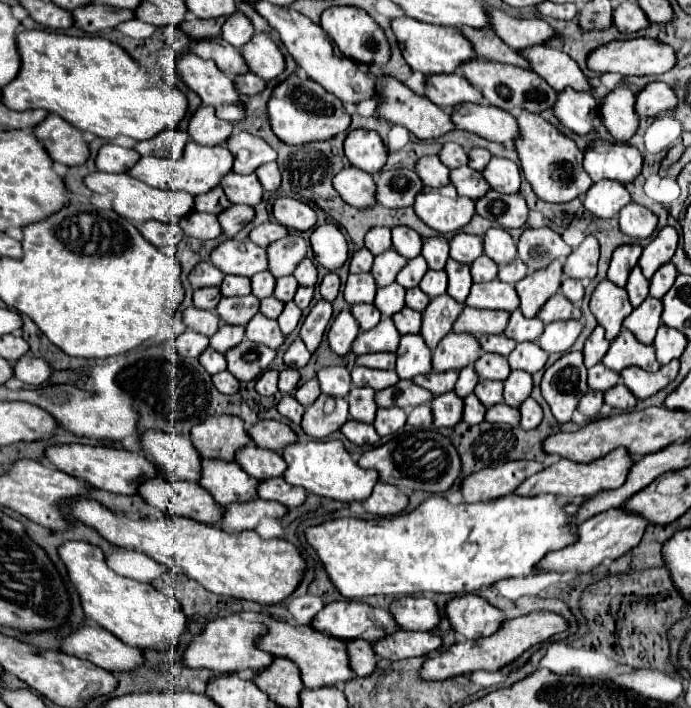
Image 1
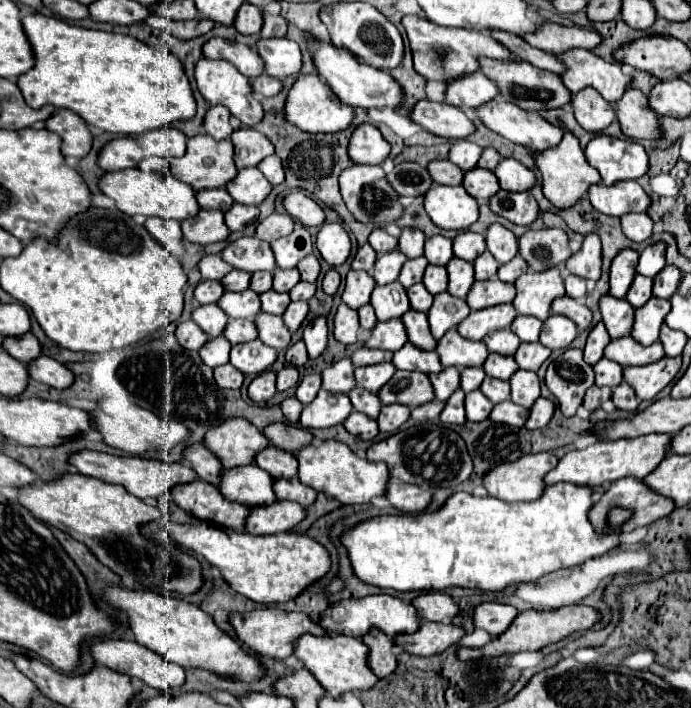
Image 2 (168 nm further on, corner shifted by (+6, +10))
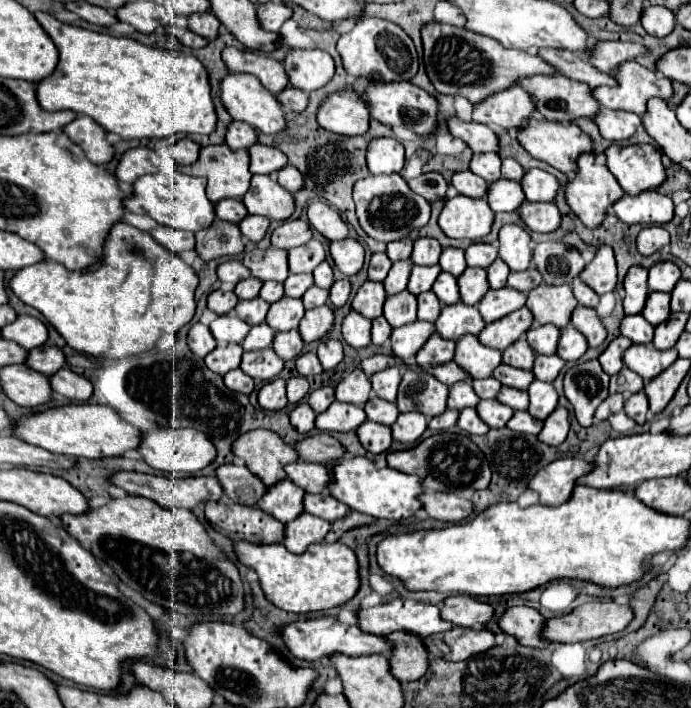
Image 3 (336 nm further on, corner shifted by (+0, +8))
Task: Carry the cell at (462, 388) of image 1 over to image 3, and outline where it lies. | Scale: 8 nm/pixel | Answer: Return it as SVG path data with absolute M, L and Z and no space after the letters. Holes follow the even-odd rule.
M487 377L487 379L475 379L473 381L473 389L481 399L495 399L497 391L499 391L501 383L495 377Z

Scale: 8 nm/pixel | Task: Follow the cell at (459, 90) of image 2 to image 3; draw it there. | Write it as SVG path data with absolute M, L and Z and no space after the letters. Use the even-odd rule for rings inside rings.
M507 87L473 105L473 119L499 131L515 131L527 123L533 113L533 99L521 87Z

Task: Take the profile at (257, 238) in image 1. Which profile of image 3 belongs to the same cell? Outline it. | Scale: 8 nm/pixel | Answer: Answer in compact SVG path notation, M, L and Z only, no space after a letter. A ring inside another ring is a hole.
M303 219L285 221L271 233L271 245L279 247L279 249L293 249L293 247L299 247L305 241L309 241L311 235L313 235L313 231L307 221L303 221Z

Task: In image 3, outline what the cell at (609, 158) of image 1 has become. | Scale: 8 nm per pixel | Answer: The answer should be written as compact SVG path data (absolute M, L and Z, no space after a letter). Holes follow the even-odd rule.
M613 143L605 149L605 157L609 171L629 195L657 189L665 181L665 167L653 145Z

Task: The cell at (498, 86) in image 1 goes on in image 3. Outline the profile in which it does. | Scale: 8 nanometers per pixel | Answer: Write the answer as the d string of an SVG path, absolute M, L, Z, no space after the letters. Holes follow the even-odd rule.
M533 75L517 81L535 101L535 109L547 121L569 123L577 117L593 117L599 103L589 95L589 87L563 75Z

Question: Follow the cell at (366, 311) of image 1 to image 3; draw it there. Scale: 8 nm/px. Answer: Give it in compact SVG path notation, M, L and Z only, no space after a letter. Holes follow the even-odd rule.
M385 317L373 319L373 321L371 321L371 341L373 341L373 345L385 343L385 341L389 339L389 335L391 335L391 329L393 329L393 327L387 323Z

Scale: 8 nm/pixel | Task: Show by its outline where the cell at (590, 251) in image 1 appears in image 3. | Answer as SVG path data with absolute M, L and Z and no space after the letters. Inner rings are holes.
M601 245L597 249L597 255L591 263L585 265L585 269L579 273L579 277L597 293L609 293L617 285L617 269L615 269L615 257L613 249L609 245Z

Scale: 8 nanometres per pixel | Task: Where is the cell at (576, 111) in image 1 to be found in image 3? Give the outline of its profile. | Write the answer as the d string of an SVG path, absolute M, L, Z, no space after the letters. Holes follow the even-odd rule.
M601 107L593 117L593 123L599 127L599 133L603 135L603 139L623 141L637 131L637 127L641 125L641 117L629 111L613 111L613 109Z

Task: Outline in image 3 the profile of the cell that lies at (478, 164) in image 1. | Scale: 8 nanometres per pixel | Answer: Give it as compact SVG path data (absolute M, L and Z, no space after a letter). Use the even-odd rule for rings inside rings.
M505 157L503 159L503 165L501 165L501 175L505 179L513 179L513 181L521 181L521 175L525 173L525 169L511 157Z

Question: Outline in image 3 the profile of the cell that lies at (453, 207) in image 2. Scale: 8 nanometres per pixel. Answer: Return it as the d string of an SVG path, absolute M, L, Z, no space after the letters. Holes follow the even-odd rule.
M455 195L445 199L439 215L439 227L447 237L481 241L491 231L493 211L485 199L473 199L467 195Z

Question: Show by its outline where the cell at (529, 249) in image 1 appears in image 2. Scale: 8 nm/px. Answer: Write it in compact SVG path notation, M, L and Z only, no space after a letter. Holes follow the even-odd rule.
M563 229L527 231L523 237L519 237L519 253L533 271L557 267L573 255Z

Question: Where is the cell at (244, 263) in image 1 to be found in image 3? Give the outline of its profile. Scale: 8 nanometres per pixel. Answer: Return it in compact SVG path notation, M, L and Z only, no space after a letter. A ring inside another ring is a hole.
M269 247L267 251L253 249L251 253L245 253L243 265L251 271L253 277L261 281L285 281L289 271L287 271L287 251Z

